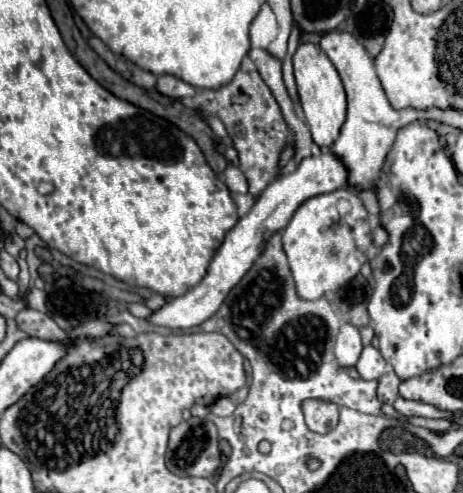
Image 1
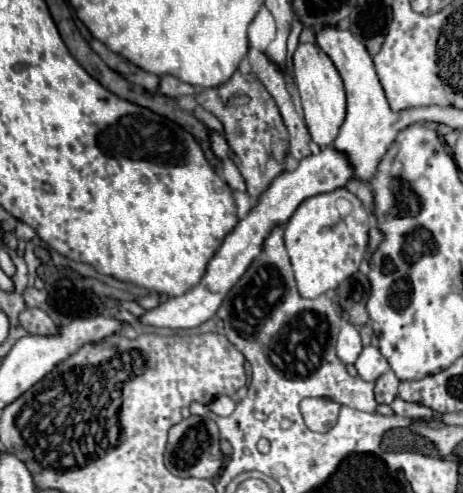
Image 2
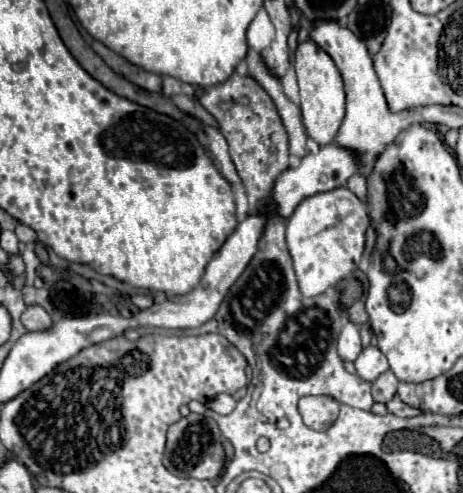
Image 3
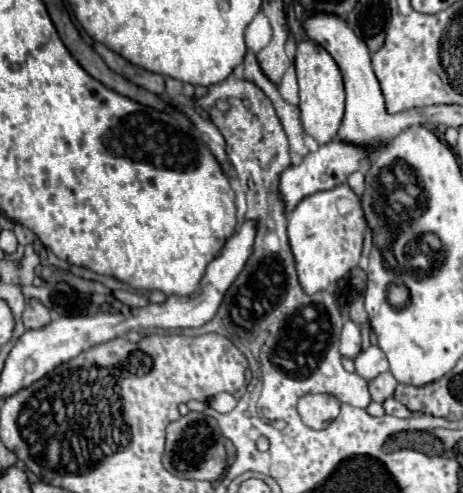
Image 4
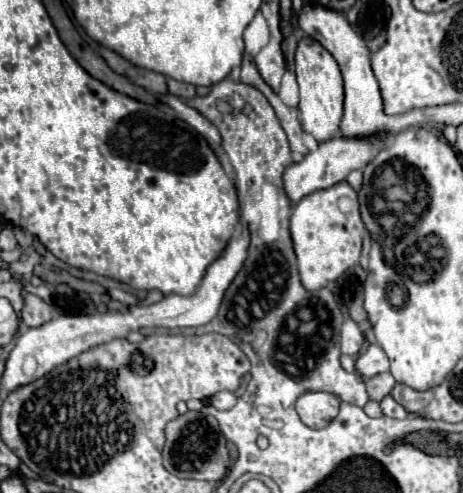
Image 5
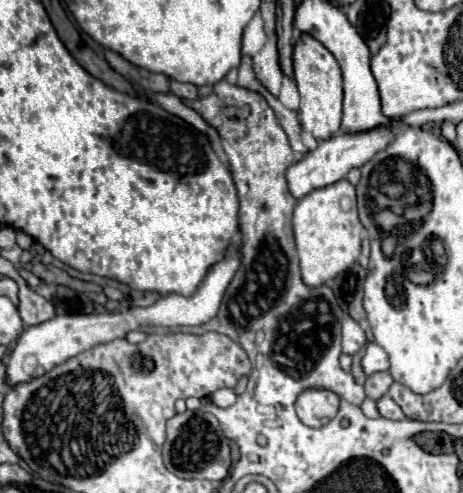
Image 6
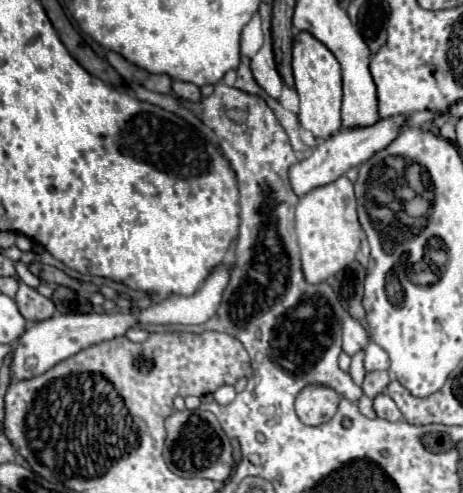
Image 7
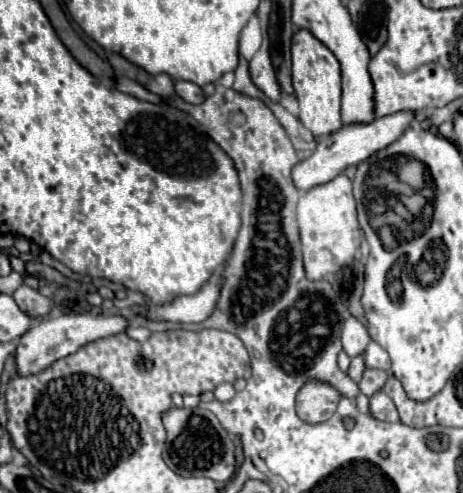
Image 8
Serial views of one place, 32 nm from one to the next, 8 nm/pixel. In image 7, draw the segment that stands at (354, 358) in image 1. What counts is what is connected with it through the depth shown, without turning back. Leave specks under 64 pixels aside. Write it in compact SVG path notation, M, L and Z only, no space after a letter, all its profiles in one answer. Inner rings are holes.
M346 318L342 324L342 350L348 356L354 356L366 344L368 344L368 334L362 328L362 324L354 318Z

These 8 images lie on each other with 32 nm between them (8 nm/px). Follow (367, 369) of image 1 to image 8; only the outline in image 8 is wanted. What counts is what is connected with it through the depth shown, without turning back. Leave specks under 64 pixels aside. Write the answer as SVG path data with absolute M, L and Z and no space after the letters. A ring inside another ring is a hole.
M370 342L366 352L364 352L364 362L366 368L376 368L376 370L388 370L390 368L390 358L384 348L380 348L376 342Z

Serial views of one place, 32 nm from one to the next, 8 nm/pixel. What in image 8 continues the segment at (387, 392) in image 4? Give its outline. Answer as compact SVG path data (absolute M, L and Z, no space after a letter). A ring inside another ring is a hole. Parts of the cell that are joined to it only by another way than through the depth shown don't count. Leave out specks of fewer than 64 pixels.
M364 370L364 376L362 376L362 382L358 384L360 392L366 394L366 396L374 396L376 392L380 392L384 388L388 380L388 372L384 370Z

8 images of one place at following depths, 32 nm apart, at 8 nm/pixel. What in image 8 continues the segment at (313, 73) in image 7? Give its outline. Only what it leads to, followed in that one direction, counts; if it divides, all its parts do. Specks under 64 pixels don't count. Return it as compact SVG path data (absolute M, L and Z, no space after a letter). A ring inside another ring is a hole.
M298 30L292 38L292 80L300 102L300 122L318 138L342 128L340 120L340 64L336 56L308 30Z

